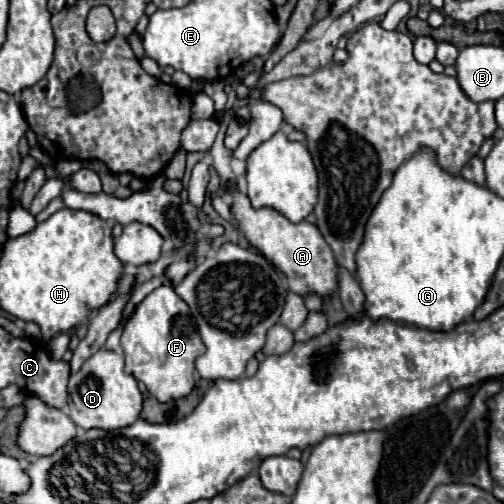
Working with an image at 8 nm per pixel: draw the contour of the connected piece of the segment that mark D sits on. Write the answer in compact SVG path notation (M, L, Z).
M98 350L94 356L90 356L82 364L82 368L70 376L68 394L70 408L66 408L66 414L86 430L90 428L118 430L134 424L140 418L142 392L138 388L136 378L124 372L124 356L116 352Z

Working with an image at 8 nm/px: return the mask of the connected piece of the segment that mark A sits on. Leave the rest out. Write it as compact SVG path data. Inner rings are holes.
M228 182L228 190L234 198L232 214L236 220L236 228L244 232L248 242L258 248L280 272L286 274L288 278L288 288L294 294L304 296L320 296L320 298L330 298L334 290L338 288L338 264L334 260L334 254L330 246L324 242L322 234L314 224L298 222L292 224L288 218L284 218L280 212L272 208L260 208L254 210L250 206L250 200L246 194L242 194L238 188L234 188L232 182Z

